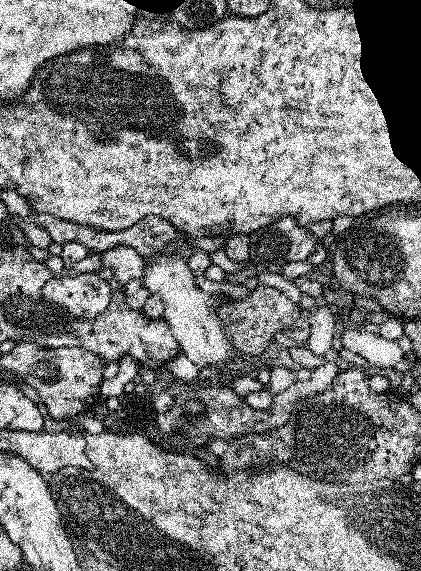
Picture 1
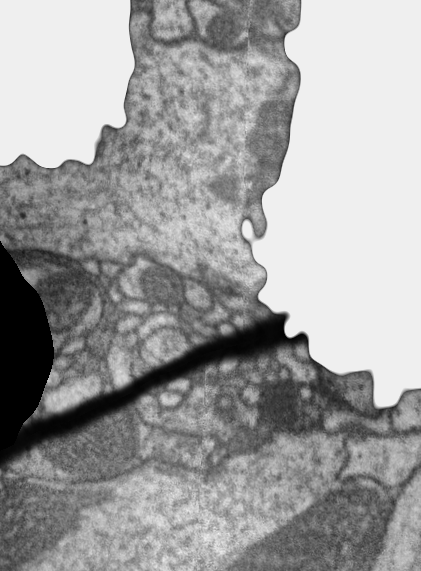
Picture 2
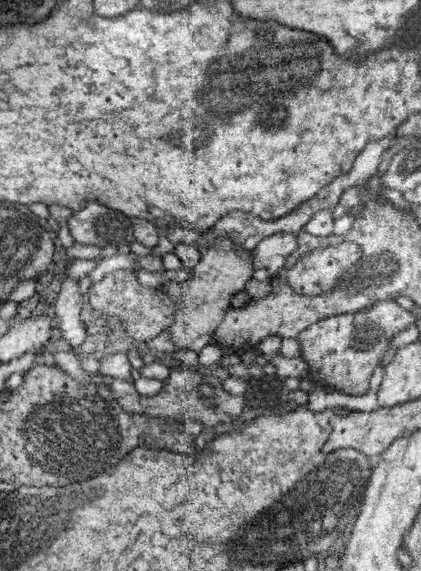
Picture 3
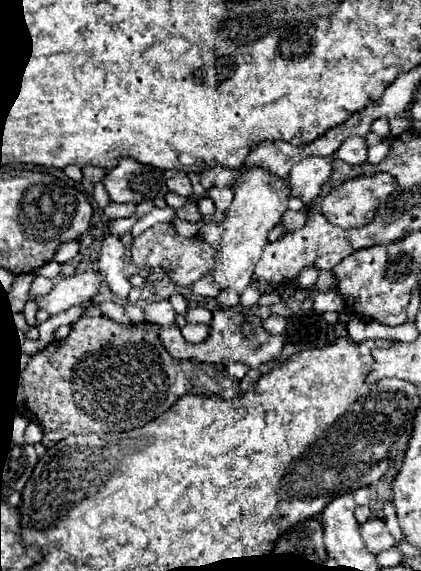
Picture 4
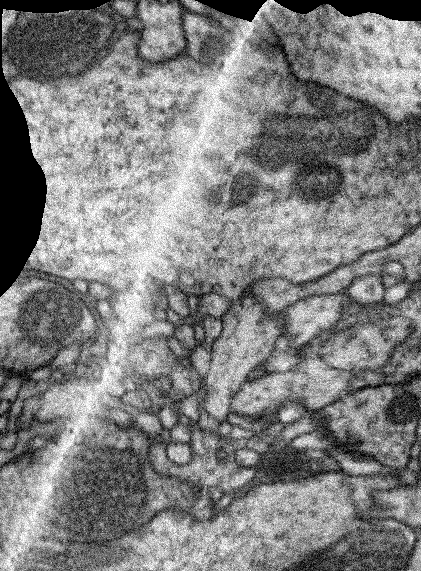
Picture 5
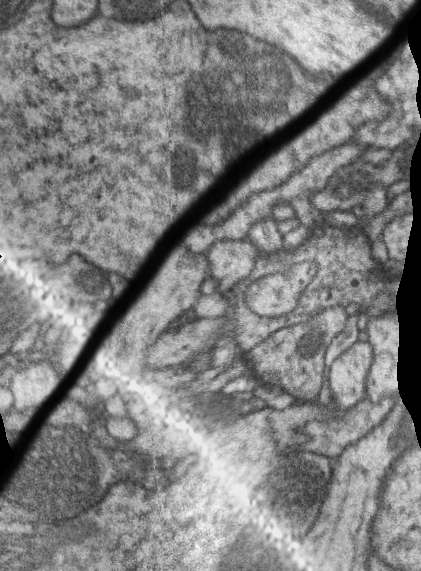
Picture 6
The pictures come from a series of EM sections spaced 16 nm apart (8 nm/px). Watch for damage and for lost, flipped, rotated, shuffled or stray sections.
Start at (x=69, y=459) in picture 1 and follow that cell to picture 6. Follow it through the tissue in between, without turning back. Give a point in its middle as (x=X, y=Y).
(x=331, y=438)

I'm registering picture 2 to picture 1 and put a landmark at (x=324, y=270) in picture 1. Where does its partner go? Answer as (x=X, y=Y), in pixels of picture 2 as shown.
(x=110, y=309)

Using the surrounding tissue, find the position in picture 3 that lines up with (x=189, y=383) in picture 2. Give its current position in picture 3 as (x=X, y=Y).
(x=167, y=370)

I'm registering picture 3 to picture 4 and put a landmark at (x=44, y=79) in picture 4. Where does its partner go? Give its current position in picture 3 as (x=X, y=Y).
(x=16, y=128)

